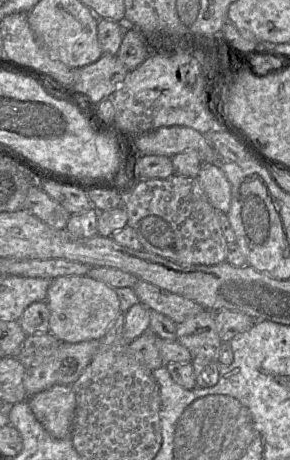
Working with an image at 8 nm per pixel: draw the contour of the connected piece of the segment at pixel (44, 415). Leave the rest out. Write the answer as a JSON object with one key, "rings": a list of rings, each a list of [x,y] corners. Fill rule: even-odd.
{"rings":[[[54,385],[28,397],[27,401],[36,419],[51,436],[71,438],[76,406],[72,386]]]}

